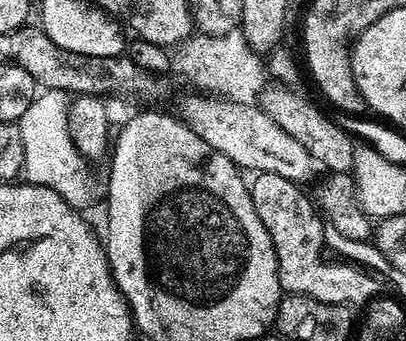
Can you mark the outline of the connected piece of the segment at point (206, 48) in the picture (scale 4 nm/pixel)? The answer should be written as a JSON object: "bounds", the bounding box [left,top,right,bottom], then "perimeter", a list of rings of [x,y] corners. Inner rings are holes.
{"bounds":[173,31,268,104],"perimeter":[[[233,31],[229,34],[207,34],[197,32],[191,34],[189,39],[182,41],[173,54],[173,70],[184,75],[188,80],[200,86],[197,88],[220,94],[231,101],[242,104],[257,104],[264,91],[261,88],[264,81],[268,79],[266,65],[264,67],[261,57],[255,50],[249,50],[243,44],[243,34]],[[191,43],[192,45],[191,45]],[[222,44],[238,45],[231,51],[227,51]],[[208,67],[212,72],[208,71]],[[265,69],[265,71],[264,71]]]}

